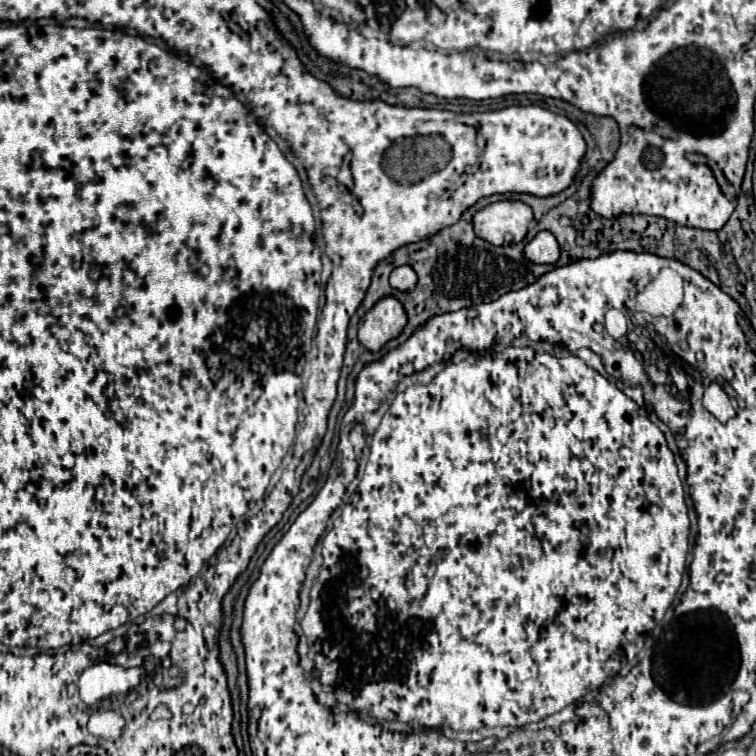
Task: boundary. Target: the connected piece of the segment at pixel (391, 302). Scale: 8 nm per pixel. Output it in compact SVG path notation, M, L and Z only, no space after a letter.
M396 297L380 299L360 321L358 341L364 349L376 353L388 341L396 339L408 323L408 315Z

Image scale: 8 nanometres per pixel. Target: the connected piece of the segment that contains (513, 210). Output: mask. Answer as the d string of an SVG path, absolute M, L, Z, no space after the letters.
M498 201L490 203L474 215L474 231L480 239L508 247L524 241L528 227L534 221L532 209L522 201Z

